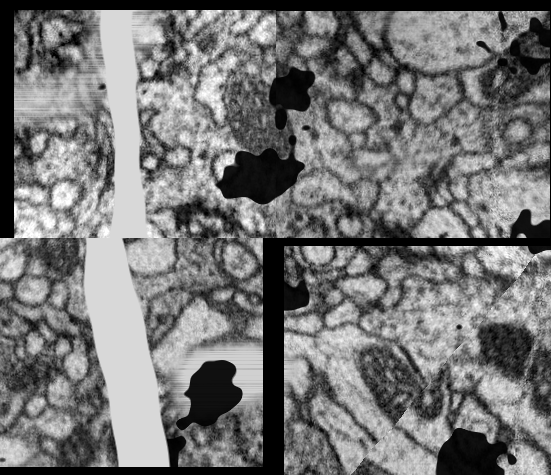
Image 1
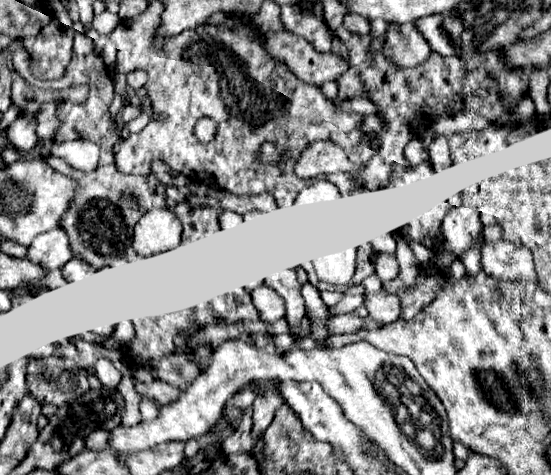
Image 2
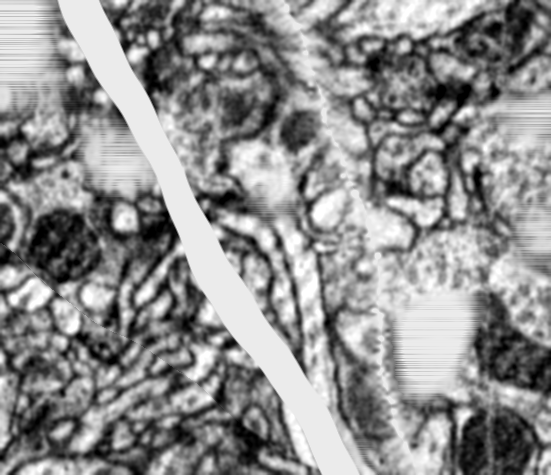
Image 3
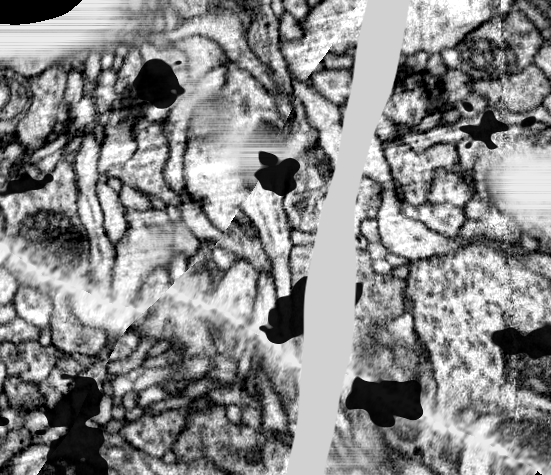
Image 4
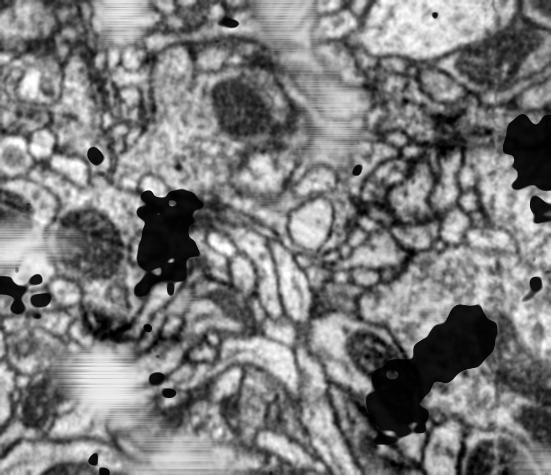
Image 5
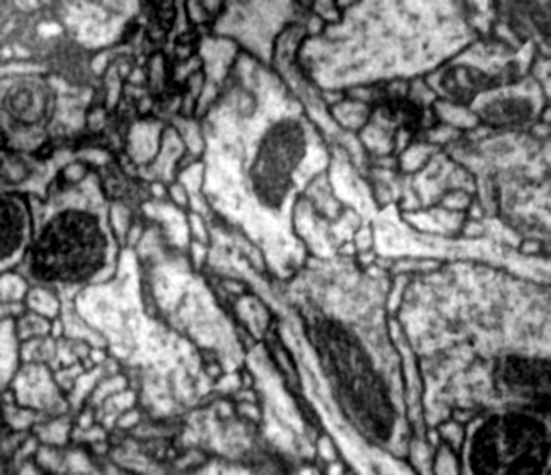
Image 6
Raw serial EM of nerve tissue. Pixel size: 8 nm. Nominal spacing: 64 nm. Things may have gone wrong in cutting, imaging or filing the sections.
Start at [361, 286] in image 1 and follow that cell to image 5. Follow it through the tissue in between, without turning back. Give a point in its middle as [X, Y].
[363, 277]

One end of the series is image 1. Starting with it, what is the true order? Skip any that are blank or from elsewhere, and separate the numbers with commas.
1, 2, 5, 3, 4, 6

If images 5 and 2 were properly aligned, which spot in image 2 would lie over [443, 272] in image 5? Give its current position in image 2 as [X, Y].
[468, 299]

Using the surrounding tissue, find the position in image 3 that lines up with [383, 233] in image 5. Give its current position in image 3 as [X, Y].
[388, 208]

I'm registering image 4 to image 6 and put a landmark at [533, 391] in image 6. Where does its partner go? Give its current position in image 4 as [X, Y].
[546, 387]

